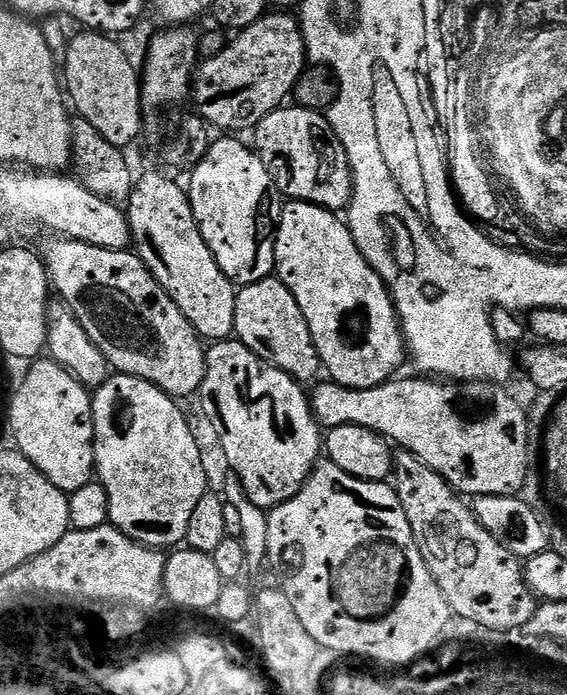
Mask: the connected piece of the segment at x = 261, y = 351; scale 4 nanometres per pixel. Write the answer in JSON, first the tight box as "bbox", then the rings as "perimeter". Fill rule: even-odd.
{"bbox":[234,278,322,382],"perimeter":[[[278,278],[259,280],[243,285],[236,293],[234,306],[235,339],[250,349],[254,355],[282,369],[286,374],[307,382],[311,376],[322,372],[320,354],[310,332],[310,326],[290,290]]]}

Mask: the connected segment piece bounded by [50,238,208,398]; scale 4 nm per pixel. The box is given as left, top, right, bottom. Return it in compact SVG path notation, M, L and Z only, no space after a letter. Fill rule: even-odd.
M54 239L54 266L50 270L50 284L60 291L68 304L80 311L80 324L88 331L87 339L97 344L99 355L108 361L117 373L137 376L158 386L169 396L195 397L206 378L208 353L205 341L196 333L196 327L178 310L170 294L145 266L135 251L106 250L102 246L90 246L81 240Z

